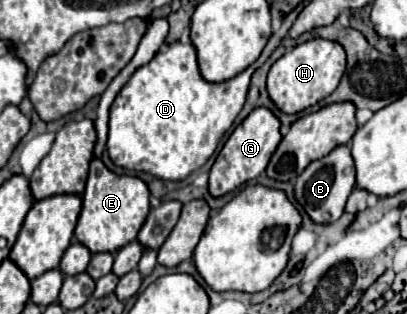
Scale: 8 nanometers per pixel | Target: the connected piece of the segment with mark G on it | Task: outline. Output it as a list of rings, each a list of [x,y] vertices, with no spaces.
[[[255,108],[229,136],[229,140],[225,142],[225,146],[221,148],[215,164],[211,166],[209,172],[209,194],[213,198],[225,196],[227,192],[237,190],[241,184],[257,178],[269,164],[275,148],[281,142],[281,134],[279,134],[279,120],[273,116],[271,110],[267,108]]]

